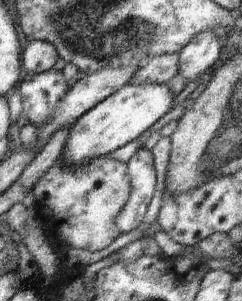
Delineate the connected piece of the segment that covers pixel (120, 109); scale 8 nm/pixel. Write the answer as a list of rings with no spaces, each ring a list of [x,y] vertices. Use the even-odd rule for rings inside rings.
[[[128,83],[85,112],[69,128],[61,158],[66,165],[87,165],[91,160],[111,155],[136,140],[172,108],[172,92],[167,85]]]

